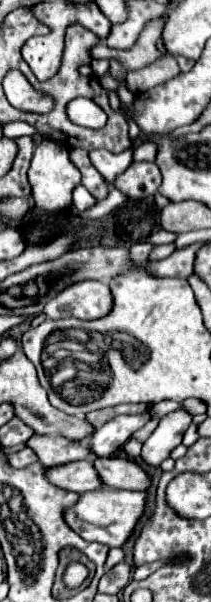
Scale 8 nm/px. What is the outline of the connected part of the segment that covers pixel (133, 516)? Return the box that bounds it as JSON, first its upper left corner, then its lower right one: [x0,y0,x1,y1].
[72,487,148,547]

